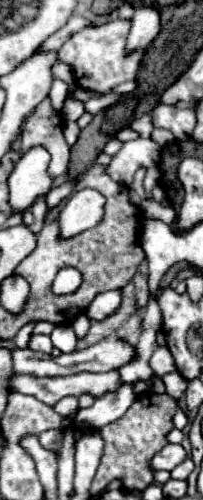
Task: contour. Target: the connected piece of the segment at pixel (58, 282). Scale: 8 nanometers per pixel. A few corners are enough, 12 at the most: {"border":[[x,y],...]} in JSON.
{"border":[[74,267],[56,275],[54,293],[72,293],[82,283],[82,275]]}

